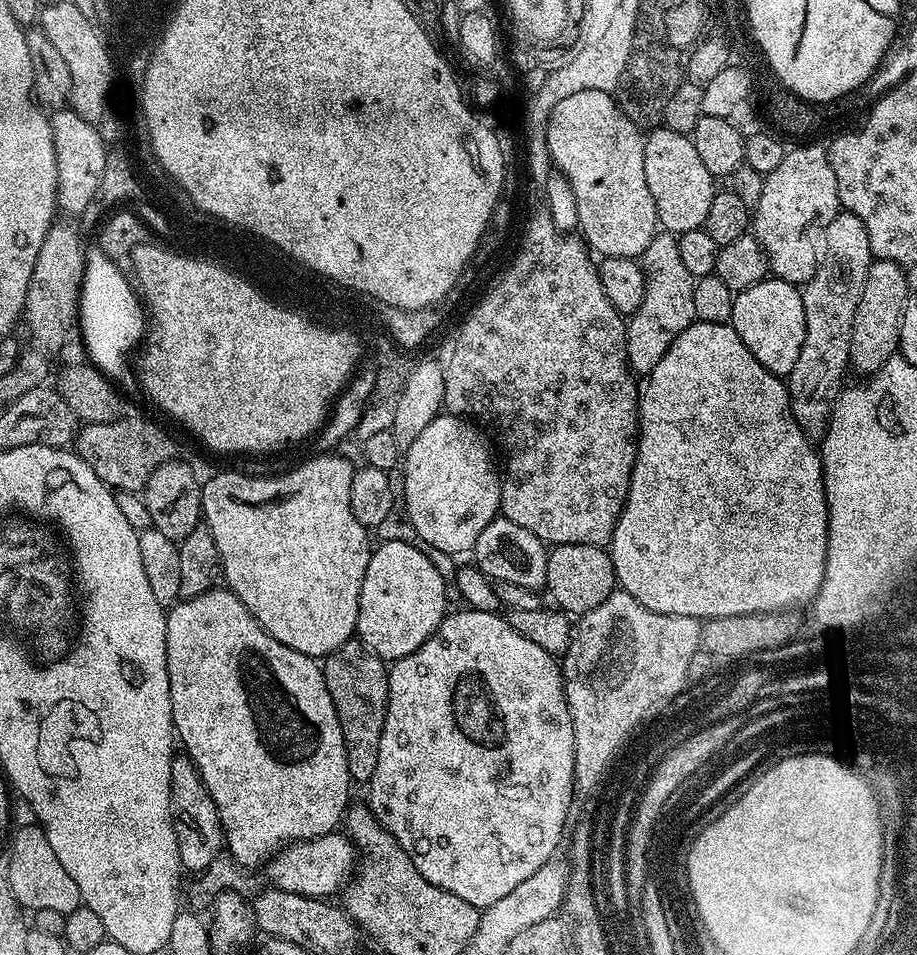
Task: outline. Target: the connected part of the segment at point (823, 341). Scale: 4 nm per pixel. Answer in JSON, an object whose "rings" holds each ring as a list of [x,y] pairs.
{"rings":[[[843,210],[837,212],[836,217],[822,229],[822,251],[818,256],[816,273],[802,288],[806,342],[802,342],[802,354],[798,354],[794,370],[786,377],[792,413],[809,438],[823,437],[836,398],[845,383],[844,371],[847,373],[850,368],[848,355],[854,310],[858,310],[858,298],[862,298],[862,286],[866,286],[866,274],[873,259],[870,238],[859,218]]]}

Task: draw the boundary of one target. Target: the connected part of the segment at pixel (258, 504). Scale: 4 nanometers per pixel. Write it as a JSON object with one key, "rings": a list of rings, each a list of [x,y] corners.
{"rings":[[[316,454],[313,460],[281,476],[220,472],[202,484],[202,520],[218,546],[227,587],[278,642],[307,656],[323,658],[353,639],[358,622],[362,578],[372,556],[369,529],[356,517],[350,498],[354,467],[339,454]]]}

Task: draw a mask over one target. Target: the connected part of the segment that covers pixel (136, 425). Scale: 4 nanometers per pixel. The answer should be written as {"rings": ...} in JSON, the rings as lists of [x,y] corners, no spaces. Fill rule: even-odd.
{"rings":[[[132,416],[129,420],[117,418],[101,424],[84,424],[77,431],[74,441],[76,455],[82,457],[102,478],[102,482],[113,490],[143,493],[146,482],[158,466],[177,455],[172,440],[152,420],[139,420]]]}

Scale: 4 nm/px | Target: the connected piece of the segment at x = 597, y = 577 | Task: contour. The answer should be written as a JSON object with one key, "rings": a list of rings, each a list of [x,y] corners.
{"rings":[[[557,544],[551,549],[551,551],[549,551],[548,554],[548,582],[546,588],[547,591],[552,591],[553,598],[557,600],[553,601],[555,601],[563,611],[569,614],[583,614],[590,610],[594,610],[594,606],[602,606],[602,602],[606,602],[606,598],[610,598],[610,594],[617,591],[618,585],[616,582],[616,571],[612,565],[612,557],[603,547],[594,544]]]}

